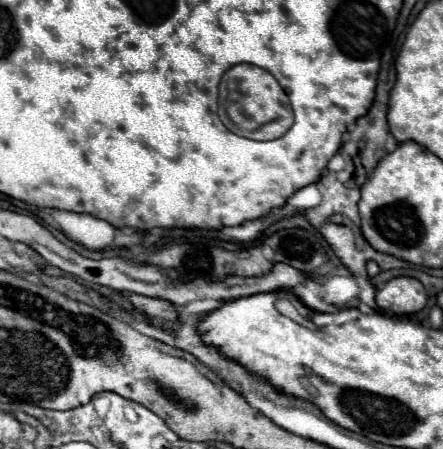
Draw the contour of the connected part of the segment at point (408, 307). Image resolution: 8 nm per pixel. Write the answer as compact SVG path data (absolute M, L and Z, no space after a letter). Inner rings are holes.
M392 277L378 289L376 303L394 315L412 315L426 305L426 289L414 277Z

